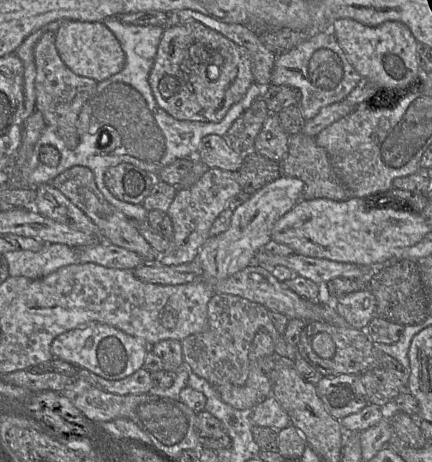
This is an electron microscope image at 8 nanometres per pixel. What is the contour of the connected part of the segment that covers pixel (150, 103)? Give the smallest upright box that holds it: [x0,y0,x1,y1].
[18,17,264,222]

